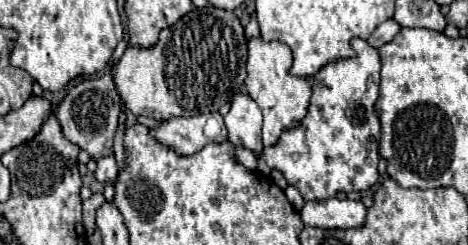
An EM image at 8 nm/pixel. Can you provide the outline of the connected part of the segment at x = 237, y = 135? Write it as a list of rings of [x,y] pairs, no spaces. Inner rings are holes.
[[[237,93],[231,101],[231,109],[225,115],[225,125],[229,131],[229,141],[241,145],[253,155],[263,155],[261,125],[263,117],[257,103],[247,93]]]

